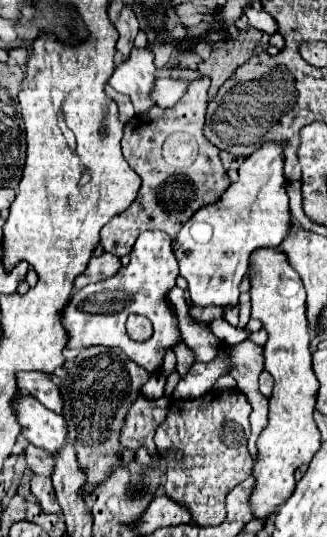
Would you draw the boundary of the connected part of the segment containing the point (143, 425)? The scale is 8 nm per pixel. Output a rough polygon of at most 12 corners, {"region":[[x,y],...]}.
{"region":[[137,398],[125,418],[121,448],[137,450],[153,442],[171,400]]}

